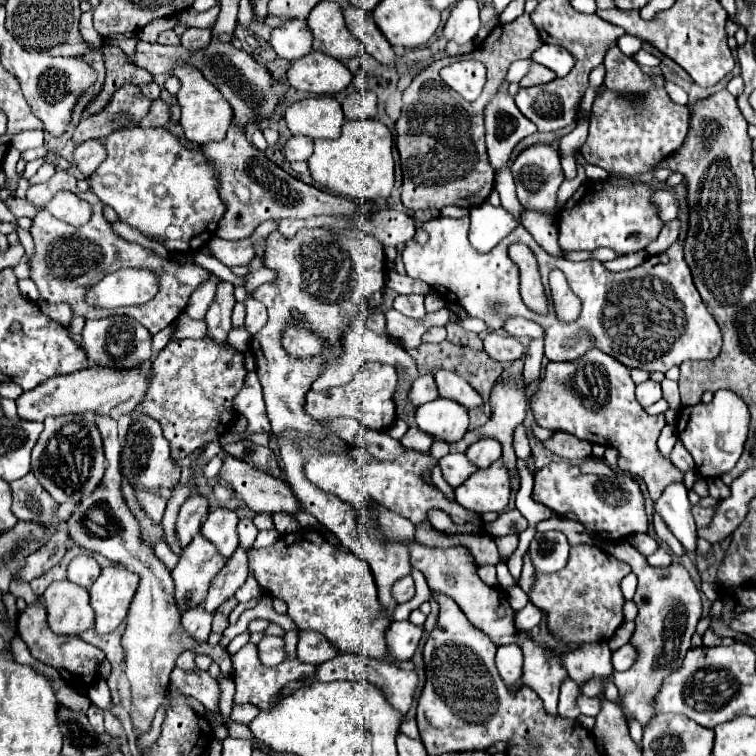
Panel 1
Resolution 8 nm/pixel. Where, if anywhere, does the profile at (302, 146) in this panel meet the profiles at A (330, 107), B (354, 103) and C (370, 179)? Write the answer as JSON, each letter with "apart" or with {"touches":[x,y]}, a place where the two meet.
{"A":{"touches":[305,135]},"B":"apart","C":{"touches":[312,151]}}

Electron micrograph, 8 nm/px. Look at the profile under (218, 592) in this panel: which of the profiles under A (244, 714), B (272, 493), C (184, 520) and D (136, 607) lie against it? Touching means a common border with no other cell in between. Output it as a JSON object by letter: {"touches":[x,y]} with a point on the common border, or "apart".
{"A":"apart","B":"apart","C":"apart","D":"apart"}

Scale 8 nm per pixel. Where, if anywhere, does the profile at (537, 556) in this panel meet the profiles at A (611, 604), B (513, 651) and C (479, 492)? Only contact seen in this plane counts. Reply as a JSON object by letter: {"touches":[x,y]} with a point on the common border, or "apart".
{"A":{"touches":[559,570]},"B":"apart","C":"apart"}

